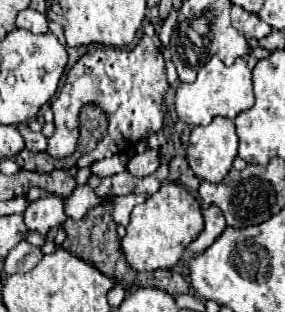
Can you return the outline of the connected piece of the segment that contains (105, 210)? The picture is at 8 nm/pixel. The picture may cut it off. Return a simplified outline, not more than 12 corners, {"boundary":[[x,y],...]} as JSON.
{"boundary":[[108,202],[64,222],[64,250],[124,286],[138,272],[118,254]]}

